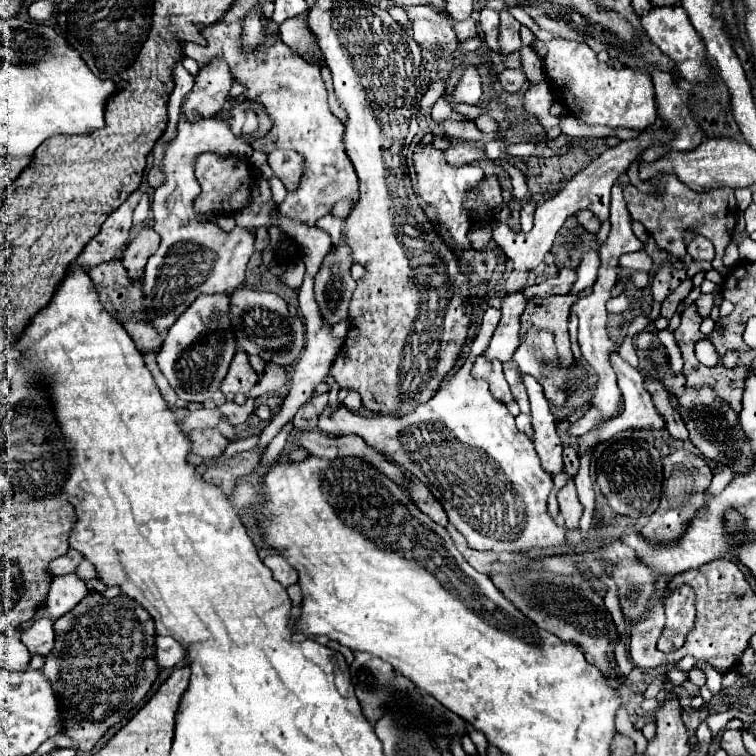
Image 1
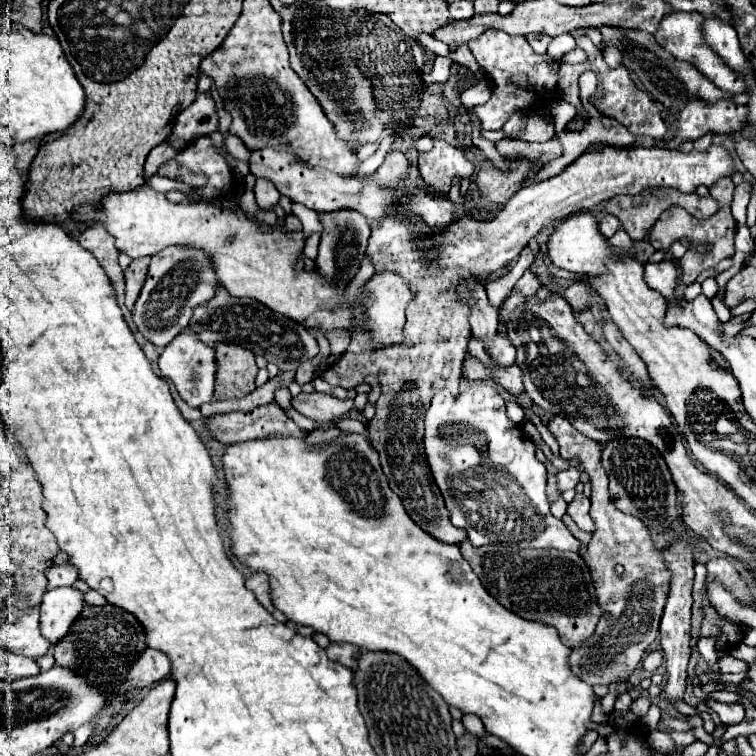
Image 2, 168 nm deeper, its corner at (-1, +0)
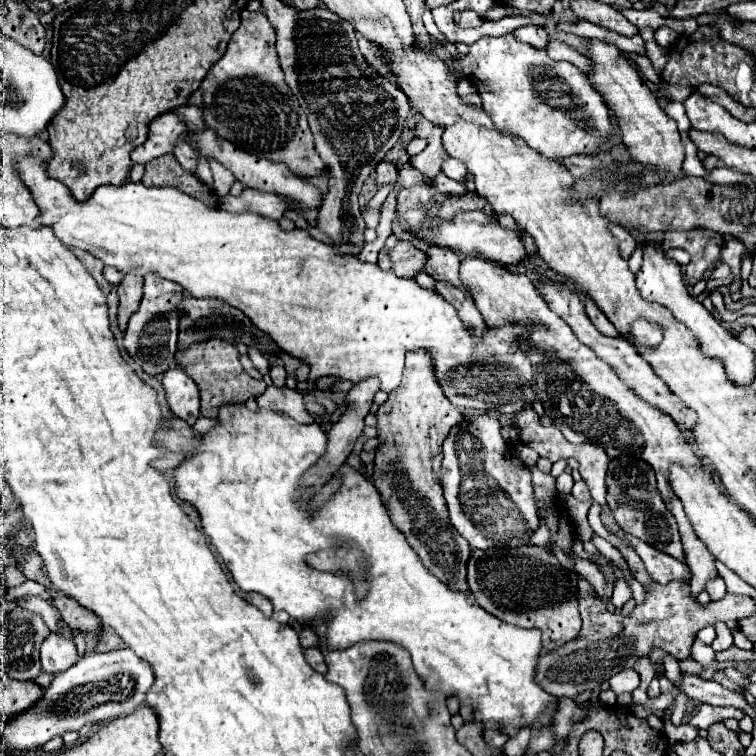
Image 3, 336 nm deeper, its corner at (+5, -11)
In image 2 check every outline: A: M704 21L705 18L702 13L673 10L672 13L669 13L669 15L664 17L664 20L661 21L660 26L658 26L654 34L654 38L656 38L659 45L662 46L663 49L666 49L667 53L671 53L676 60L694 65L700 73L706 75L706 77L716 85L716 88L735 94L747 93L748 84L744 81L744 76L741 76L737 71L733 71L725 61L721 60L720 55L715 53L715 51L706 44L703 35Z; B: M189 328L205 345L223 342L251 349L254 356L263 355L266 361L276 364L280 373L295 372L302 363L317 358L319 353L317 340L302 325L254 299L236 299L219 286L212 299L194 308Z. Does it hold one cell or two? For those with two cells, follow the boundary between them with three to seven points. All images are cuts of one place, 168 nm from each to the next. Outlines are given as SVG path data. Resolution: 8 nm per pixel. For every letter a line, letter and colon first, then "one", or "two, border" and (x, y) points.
A: one
B: one

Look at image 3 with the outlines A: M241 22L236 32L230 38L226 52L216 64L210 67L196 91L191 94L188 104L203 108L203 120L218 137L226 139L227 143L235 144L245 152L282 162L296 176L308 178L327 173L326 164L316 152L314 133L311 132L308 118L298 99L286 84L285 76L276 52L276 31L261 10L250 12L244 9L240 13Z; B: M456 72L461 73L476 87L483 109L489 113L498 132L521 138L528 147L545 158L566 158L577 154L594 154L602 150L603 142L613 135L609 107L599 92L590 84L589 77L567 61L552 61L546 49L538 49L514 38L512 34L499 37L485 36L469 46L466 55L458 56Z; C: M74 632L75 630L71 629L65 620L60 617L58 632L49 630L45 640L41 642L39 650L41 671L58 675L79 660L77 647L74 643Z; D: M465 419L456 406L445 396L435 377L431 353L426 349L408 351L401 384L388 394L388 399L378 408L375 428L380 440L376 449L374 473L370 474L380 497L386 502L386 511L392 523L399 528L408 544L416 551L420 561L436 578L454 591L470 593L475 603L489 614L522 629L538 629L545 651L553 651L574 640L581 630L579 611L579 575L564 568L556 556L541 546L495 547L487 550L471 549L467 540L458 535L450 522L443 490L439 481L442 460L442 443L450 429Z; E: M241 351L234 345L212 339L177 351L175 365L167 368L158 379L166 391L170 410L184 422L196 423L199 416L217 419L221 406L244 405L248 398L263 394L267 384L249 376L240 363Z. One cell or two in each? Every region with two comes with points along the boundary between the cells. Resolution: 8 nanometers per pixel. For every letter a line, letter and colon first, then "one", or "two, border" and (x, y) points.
A: one
B: one
C: one
D: two, border (471, 549), (465, 573), (465, 581), (469, 592)
E: two, border (176, 364), (197, 385), (200, 401), (199, 412), (201, 414)

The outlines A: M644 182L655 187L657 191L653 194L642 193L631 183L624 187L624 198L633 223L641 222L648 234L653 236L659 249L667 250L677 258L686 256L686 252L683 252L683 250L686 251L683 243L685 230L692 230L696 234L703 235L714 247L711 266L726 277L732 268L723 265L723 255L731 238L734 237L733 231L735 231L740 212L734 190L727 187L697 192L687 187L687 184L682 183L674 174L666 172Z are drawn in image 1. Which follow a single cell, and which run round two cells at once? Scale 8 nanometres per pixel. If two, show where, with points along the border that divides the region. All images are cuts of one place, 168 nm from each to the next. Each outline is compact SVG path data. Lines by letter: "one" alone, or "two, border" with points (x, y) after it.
A: one

